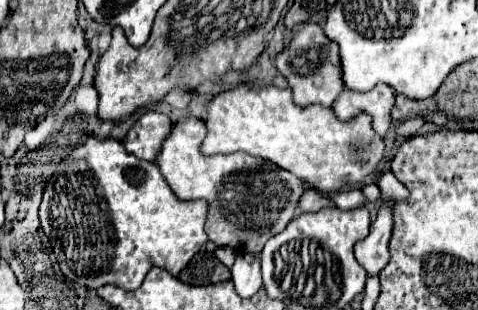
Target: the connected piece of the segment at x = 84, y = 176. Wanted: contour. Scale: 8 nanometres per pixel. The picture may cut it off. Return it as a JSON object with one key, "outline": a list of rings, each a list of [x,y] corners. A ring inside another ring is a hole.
{"outline":[[[88,138],[86,144],[72,150],[56,168],[50,182],[46,182],[40,204],[40,222],[52,242],[60,270],[68,280],[92,290],[104,284],[136,290],[152,266],[160,266],[172,276],[178,276],[208,242],[204,232],[206,216],[208,204],[204,200],[178,200],[154,162],[134,158],[114,138]]]}

